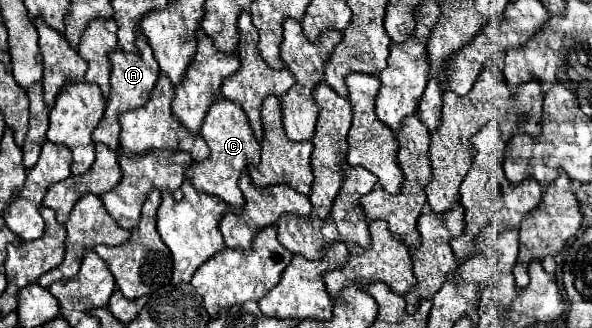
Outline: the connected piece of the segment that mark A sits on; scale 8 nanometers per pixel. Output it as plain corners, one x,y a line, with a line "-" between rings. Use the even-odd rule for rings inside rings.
136,32
136,48
138,48
140,54
124,52
124,50
114,50
110,54
110,64
112,64
112,70
110,70
110,96
106,100
104,116
98,122
96,130
92,132
94,144
102,142
108,148
116,150
120,146
120,122
118,122
120,112
130,110
130,108
138,108
140,104
146,104
148,96
150,96
150,90
154,88
154,84
158,80
160,66
158,66
156,58
154,58
154,52
152,52
152,48
150,48
150,44
148,44
148,40
146,40
146,36
142,32

